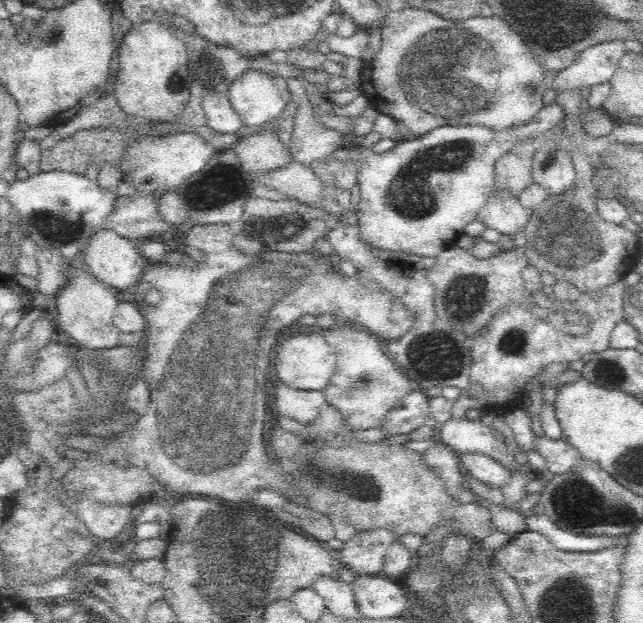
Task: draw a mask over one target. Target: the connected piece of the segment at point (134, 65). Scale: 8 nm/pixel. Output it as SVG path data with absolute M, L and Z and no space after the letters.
M164 22L132 26L119 48L120 63L113 93L118 106L131 118L172 120L184 112L189 101L191 77L186 45Z

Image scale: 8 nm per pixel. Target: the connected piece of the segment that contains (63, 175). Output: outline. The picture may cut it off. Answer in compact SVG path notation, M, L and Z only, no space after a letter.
M41 170L27 179L14 181L7 188L5 198L11 203L13 214L20 223L24 236L32 239L36 246L56 250L72 261L78 257L95 232L105 229L104 222L114 212L116 206L117 191L102 188L96 179L86 178L84 174L63 170L50 172Z

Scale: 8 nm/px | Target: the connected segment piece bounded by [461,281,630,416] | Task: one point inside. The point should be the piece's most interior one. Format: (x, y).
(513, 348)

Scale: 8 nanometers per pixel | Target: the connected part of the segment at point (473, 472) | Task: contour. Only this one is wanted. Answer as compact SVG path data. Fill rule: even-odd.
M474 452L457 453L459 461L466 466L468 475L490 486L501 487L510 480L512 472L492 455Z

